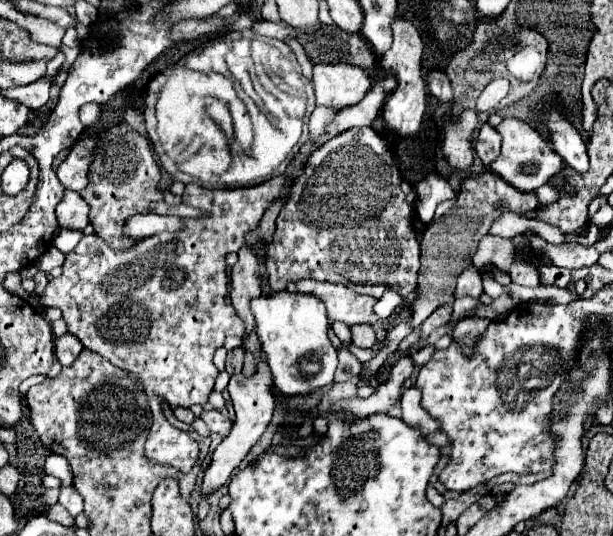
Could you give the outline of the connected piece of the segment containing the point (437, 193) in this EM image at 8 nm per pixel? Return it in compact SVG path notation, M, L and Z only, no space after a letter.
M436 172L428 174L424 180L418 182L416 186L416 214L422 222L430 222L434 218L434 210L440 202L456 198L454 190L450 188L450 184Z

